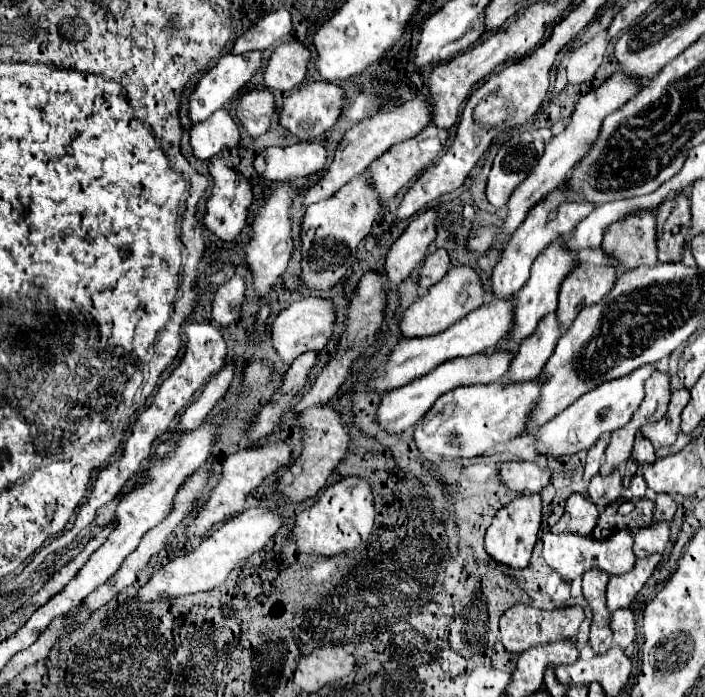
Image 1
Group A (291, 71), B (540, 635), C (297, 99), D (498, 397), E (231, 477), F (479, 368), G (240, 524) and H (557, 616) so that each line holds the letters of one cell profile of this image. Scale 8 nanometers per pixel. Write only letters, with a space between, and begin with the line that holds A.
A
B H
C
D
E
F
G

